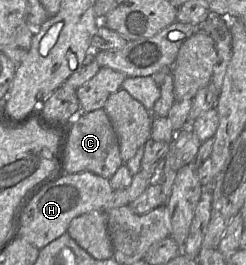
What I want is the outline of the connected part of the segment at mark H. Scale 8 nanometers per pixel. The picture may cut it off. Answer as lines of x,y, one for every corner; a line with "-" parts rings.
89,171
66,174
55,183
43,188
25,209
19,238
38,249
62,236
75,217
91,212
105,211
105,204
112,194
109,179

